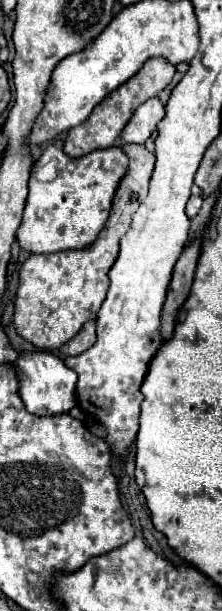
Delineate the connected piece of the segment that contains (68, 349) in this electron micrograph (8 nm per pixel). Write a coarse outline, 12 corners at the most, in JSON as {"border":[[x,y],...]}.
{"border":[[96,322],[60,348],[62,356],[78,356],[96,342]]}

